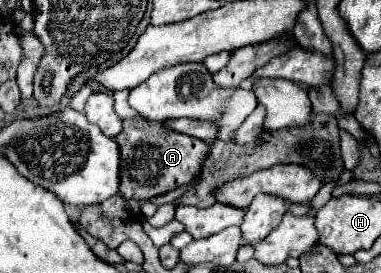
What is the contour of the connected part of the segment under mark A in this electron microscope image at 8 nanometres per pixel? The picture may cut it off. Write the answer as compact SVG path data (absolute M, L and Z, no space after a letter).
M143 116L123 120L123 132L115 138L121 148L121 194L125 200L137 198L141 202L165 194L177 186L189 184L201 174L209 156L209 146L199 138L163 128L161 124L149 124Z

